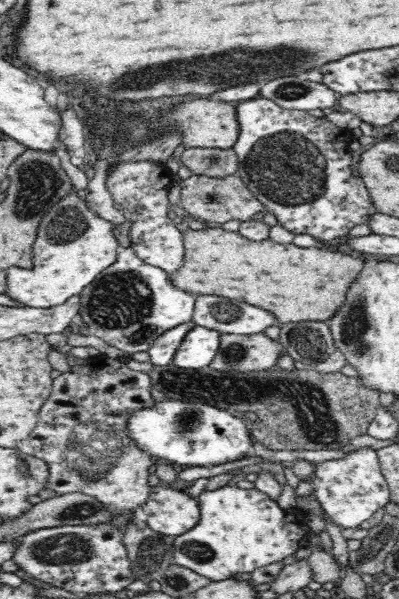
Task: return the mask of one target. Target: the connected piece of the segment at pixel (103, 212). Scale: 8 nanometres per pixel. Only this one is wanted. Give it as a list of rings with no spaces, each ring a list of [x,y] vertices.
[[[98,161],[94,165],[95,175],[88,182],[88,192],[80,197],[85,202],[88,210],[95,212],[98,218],[117,225],[124,222],[128,217],[123,210],[116,209],[116,203],[107,188],[106,180],[108,177],[106,170],[108,170],[109,166],[106,161]]]

